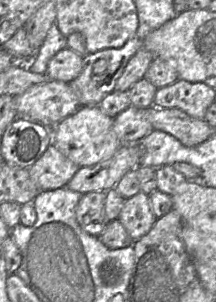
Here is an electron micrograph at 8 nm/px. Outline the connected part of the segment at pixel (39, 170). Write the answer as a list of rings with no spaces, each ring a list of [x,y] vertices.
[[[51,143],[28,171],[39,190],[47,191],[65,187],[79,168]]]

